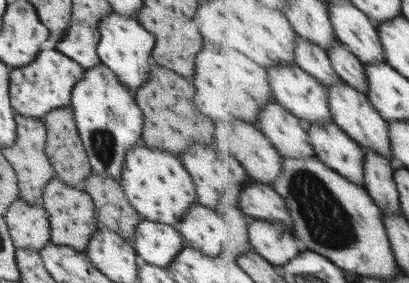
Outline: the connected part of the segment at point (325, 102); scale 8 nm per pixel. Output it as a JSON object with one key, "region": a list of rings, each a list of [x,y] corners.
{"region":[[[278,64],[268,69],[276,102],[305,124],[333,122],[328,88],[298,64]]]}

